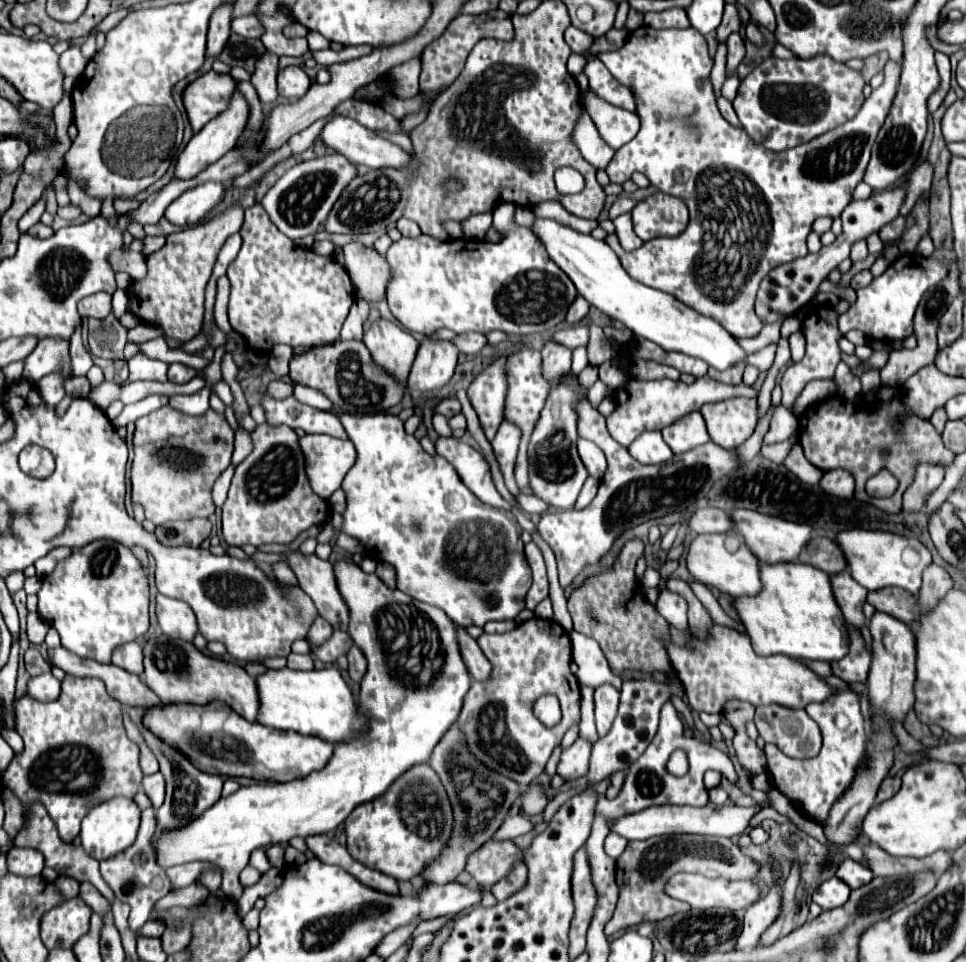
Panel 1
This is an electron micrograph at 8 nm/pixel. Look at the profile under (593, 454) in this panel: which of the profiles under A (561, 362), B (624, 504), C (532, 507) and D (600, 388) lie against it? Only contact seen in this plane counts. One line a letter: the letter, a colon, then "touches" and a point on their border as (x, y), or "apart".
A: apart
B: touches (600, 451)
C: apart
D: apart

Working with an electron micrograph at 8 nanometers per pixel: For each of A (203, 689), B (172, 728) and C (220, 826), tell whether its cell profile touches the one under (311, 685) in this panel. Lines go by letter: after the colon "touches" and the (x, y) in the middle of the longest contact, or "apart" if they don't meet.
A: touches (258, 699)
B: touches (295, 732)
C: touches (358, 732)

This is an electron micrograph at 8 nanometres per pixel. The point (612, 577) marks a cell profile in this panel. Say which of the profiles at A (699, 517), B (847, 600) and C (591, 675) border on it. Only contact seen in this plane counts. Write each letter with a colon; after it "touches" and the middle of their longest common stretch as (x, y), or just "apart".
A: apart
B: apart
C: touches (602, 653)

